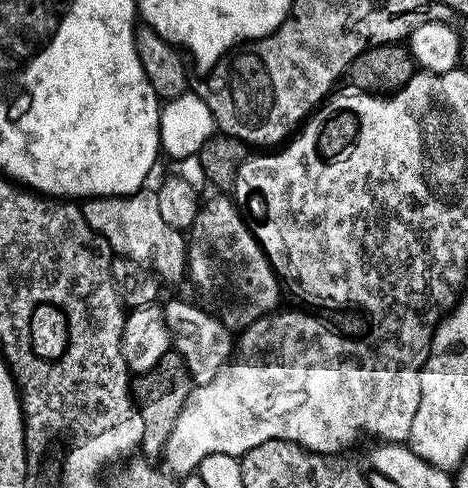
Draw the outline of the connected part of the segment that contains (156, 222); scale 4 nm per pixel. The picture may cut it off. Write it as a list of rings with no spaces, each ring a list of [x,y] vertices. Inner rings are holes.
[[[154,190],[134,192],[131,196],[95,196],[80,204],[88,226],[109,242],[117,255],[145,264],[159,281],[178,280],[187,275],[188,240],[179,229],[168,226],[160,214],[158,193]]]

